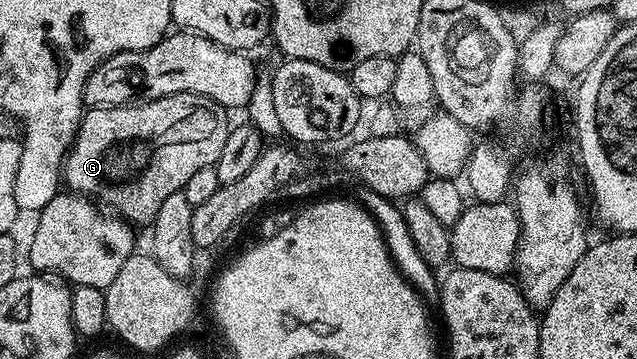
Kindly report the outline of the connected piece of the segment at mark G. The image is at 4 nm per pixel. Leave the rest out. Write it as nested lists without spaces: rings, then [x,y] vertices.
[[[197,93],[166,95],[162,99],[142,101],[135,105],[110,105],[107,107],[89,108],[85,112],[83,120],[80,121],[76,137],[72,140],[72,148],[68,150],[68,156],[64,159],[64,168],[62,170],[63,184],[71,192],[79,193],[81,197],[95,199],[101,206],[109,205],[109,207],[104,207],[107,207],[115,216],[131,223],[133,226],[151,226],[153,219],[158,215],[158,207],[162,207],[162,199],[181,192],[184,184],[190,179],[190,175],[202,171],[202,167],[215,165],[218,158],[220,158],[222,155],[222,147],[226,147],[226,139],[228,138],[228,130],[230,128],[230,122],[228,122],[227,116],[229,117],[229,114],[223,105],[219,105],[218,102],[212,101],[210,98],[203,97]]]

